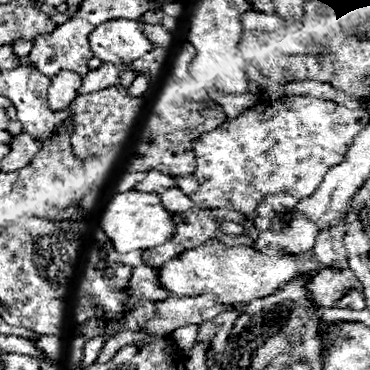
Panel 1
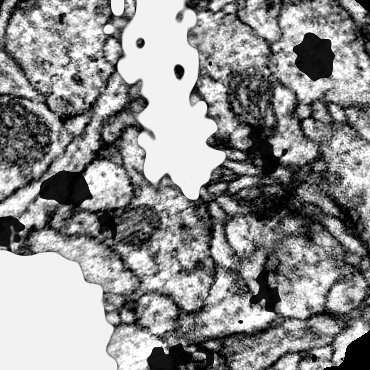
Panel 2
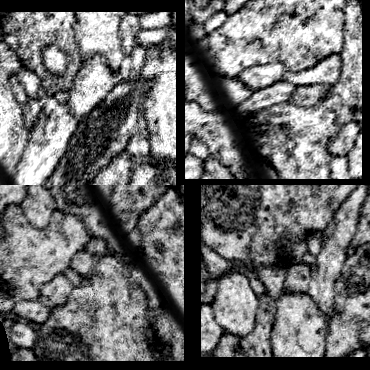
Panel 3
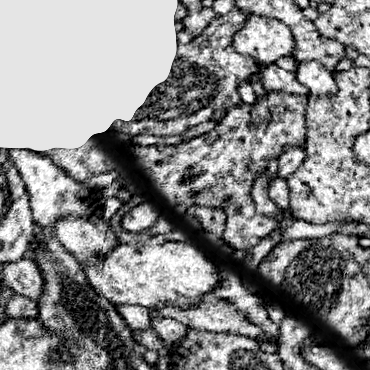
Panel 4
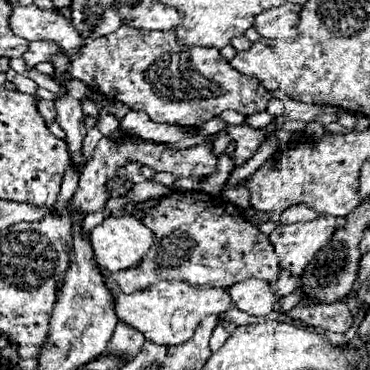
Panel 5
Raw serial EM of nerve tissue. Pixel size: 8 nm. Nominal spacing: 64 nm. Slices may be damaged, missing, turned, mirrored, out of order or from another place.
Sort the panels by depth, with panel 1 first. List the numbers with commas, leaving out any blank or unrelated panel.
1, 4, 3, 5, 2

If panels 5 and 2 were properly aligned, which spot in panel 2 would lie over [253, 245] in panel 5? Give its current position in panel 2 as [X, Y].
[197, 262]

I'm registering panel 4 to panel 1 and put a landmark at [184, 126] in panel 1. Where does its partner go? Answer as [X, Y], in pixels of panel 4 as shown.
[153, 165]

